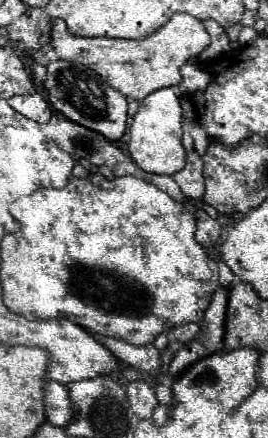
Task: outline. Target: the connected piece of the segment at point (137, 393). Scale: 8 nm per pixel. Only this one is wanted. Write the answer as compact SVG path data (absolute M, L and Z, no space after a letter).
M133 380L127 384L125 390L127 390L127 398L133 406L133 412L139 418L151 418L153 410L159 406L155 388L145 380Z

